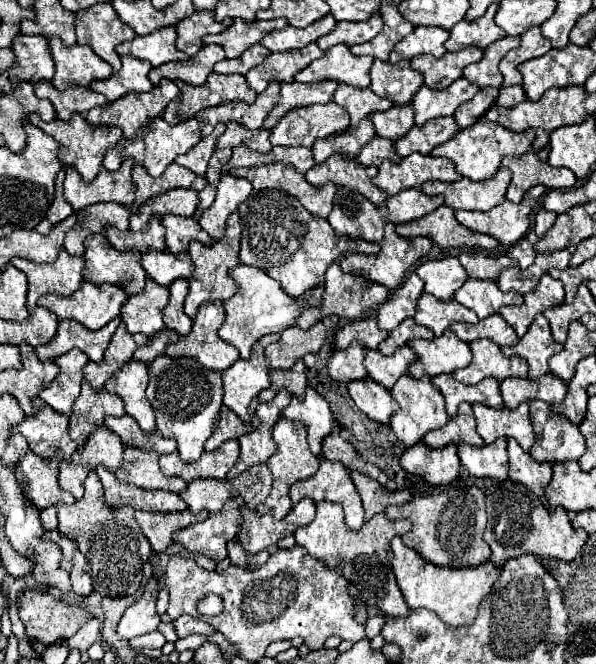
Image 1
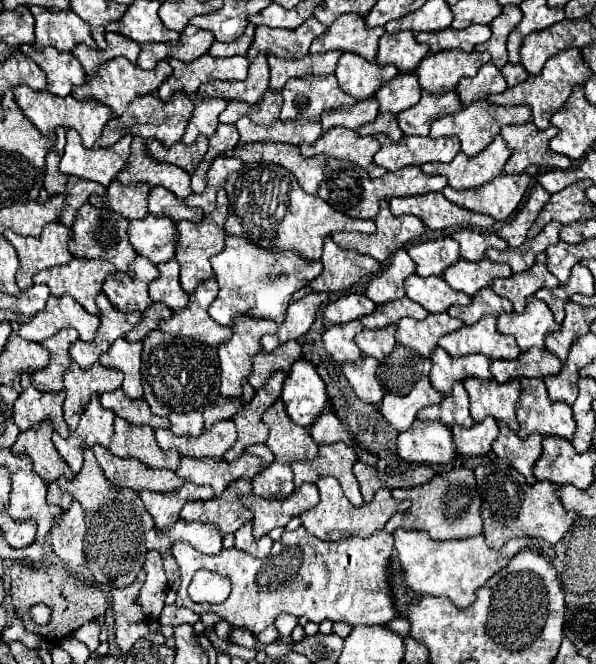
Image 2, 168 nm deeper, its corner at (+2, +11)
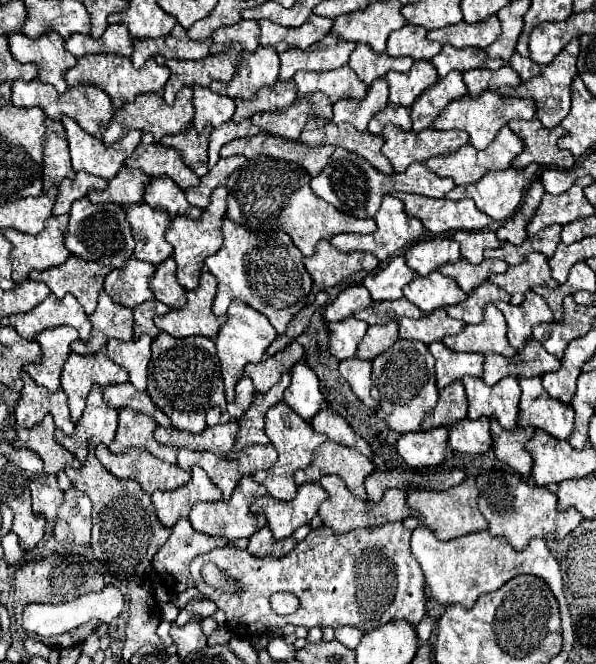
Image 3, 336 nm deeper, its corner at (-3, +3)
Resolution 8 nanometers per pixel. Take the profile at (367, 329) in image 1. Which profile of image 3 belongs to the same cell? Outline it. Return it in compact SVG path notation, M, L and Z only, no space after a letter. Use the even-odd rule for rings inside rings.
M347 285L333 303L323 309L325 321L343 321L345 317L353 315L357 309L365 309L371 305L371 295L363 285Z

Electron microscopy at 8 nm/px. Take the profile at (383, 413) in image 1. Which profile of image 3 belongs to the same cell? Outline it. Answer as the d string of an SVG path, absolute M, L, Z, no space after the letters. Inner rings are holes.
M357 357L345 359L339 363L339 373L367 407L377 407L377 401L371 397L371 361L363 361Z

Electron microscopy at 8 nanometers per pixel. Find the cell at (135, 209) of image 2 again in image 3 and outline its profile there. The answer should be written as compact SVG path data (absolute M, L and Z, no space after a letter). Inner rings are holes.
M123 165L119 173L107 183L107 189L89 189L87 197L91 203L141 203L145 191L147 175L141 169L131 169Z

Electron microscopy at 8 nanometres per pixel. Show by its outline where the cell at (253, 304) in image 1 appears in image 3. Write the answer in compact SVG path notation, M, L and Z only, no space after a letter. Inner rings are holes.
M223 217L223 245L205 259L205 267L217 279L213 311L225 315L233 299L241 299L253 309L265 313L277 333L285 333L287 323L307 305L311 277L303 267L303 253L295 247L283 229L249 231L243 225Z

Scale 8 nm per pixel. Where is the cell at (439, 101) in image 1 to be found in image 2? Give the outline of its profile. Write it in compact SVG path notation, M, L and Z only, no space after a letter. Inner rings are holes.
M444 51L436 55L424 57L420 61L416 75L420 81L420 89L430 95L442 95L446 91L454 91L462 77L474 77L478 69L491 59L488 52L460 53L460 51Z

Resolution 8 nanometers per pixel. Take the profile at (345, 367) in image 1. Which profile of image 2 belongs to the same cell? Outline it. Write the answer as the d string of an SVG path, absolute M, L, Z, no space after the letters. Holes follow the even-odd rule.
M354 321L352 325L330 325L322 339L324 339L324 347L326 351L332 355L332 359L336 363L356 363L362 353L354 343L354 337L358 331L362 331L364 327L360 325L360 321Z

